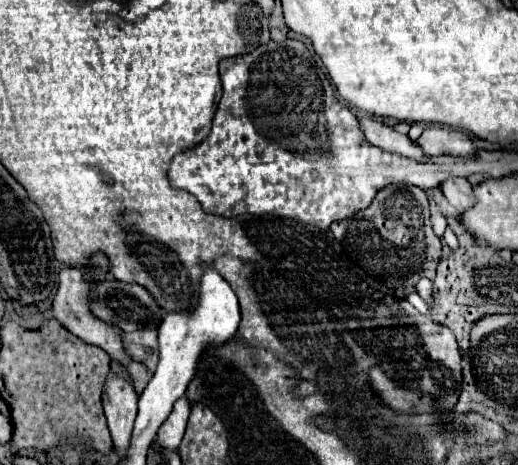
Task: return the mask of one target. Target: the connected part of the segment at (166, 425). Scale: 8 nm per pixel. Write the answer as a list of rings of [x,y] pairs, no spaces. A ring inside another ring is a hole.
[[[186,397],[178,399],[174,403],[174,409],[172,413],[168,415],[168,419],[162,423],[160,427],[160,445],[166,447],[166,449],[176,449],[184,437],[184,429],[186,429],[186,423],[188,423],[188,417],[190,417],[190,403]]]

